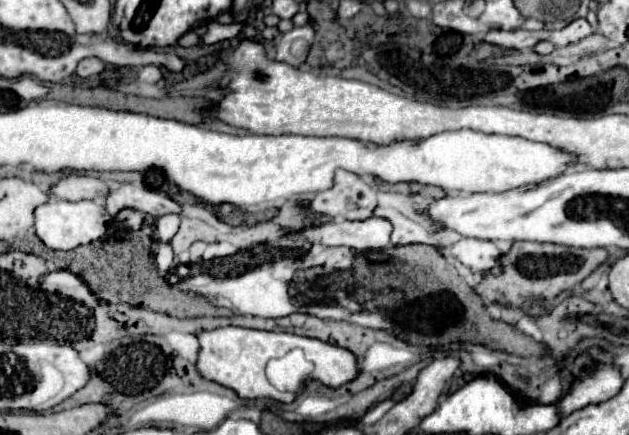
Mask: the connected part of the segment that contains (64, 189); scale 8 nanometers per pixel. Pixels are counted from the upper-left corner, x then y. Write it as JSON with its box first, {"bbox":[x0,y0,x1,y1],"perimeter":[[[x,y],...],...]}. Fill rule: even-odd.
{"bbox":[48,175,108,201],"perimeter":[[[66,175],[48,189],[50,197],[64,199],[64,201],[104,199],[106,193],[108,193],[108,185],[102,179],[90,175]]]}

